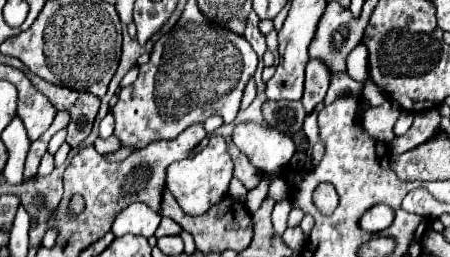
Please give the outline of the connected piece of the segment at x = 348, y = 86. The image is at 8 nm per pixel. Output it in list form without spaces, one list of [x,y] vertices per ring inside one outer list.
[[[346,72],[333,75],[330,81],[327,97],[323,101],[325,105],[329,105],[329,103],[333,103],[333,101],[337,101],[339,97],[345,97],[345,95],[357,95],[357,97],[361,97],[363,85],[349,77]]]

